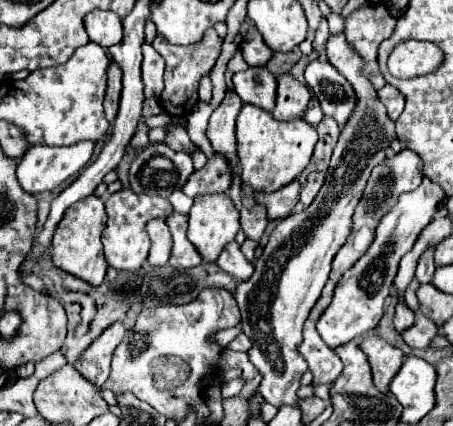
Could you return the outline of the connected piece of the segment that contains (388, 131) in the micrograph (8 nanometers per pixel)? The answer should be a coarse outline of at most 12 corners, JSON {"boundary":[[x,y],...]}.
{"boundary":[[344,34],[356,90],[326,182],[274,228],[234,298],[258,390],[300,406],[302,326],[394,122]]}

